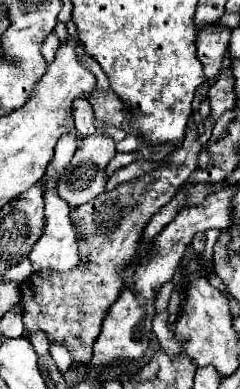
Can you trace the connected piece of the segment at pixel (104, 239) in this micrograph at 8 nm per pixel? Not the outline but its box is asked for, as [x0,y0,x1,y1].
[20,132,202,364]

